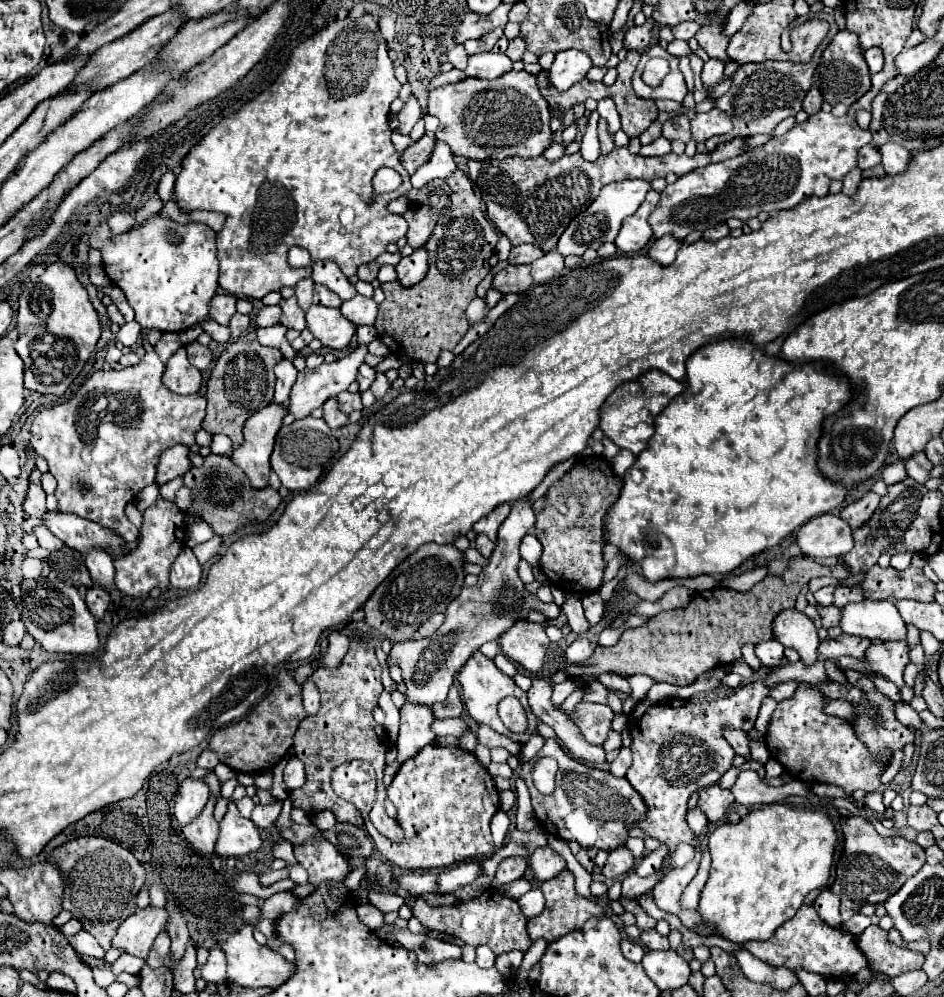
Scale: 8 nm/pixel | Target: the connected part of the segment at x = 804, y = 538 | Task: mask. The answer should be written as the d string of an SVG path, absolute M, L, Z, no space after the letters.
M824 513L804 523L796 543L808 557L840 557L852 549L852 529L838 515Z

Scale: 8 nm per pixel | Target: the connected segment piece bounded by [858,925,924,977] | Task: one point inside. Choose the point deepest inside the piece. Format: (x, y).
(882, 955)

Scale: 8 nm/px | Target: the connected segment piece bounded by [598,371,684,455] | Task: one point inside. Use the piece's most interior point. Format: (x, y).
(628, 419)

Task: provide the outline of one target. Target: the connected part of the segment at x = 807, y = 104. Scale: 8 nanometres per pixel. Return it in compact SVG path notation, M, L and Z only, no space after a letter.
M812 87L802 101L802 111L806 111L808 115L814 115L814 113L820 111L820 105L822 105L822 95L816 87Z

